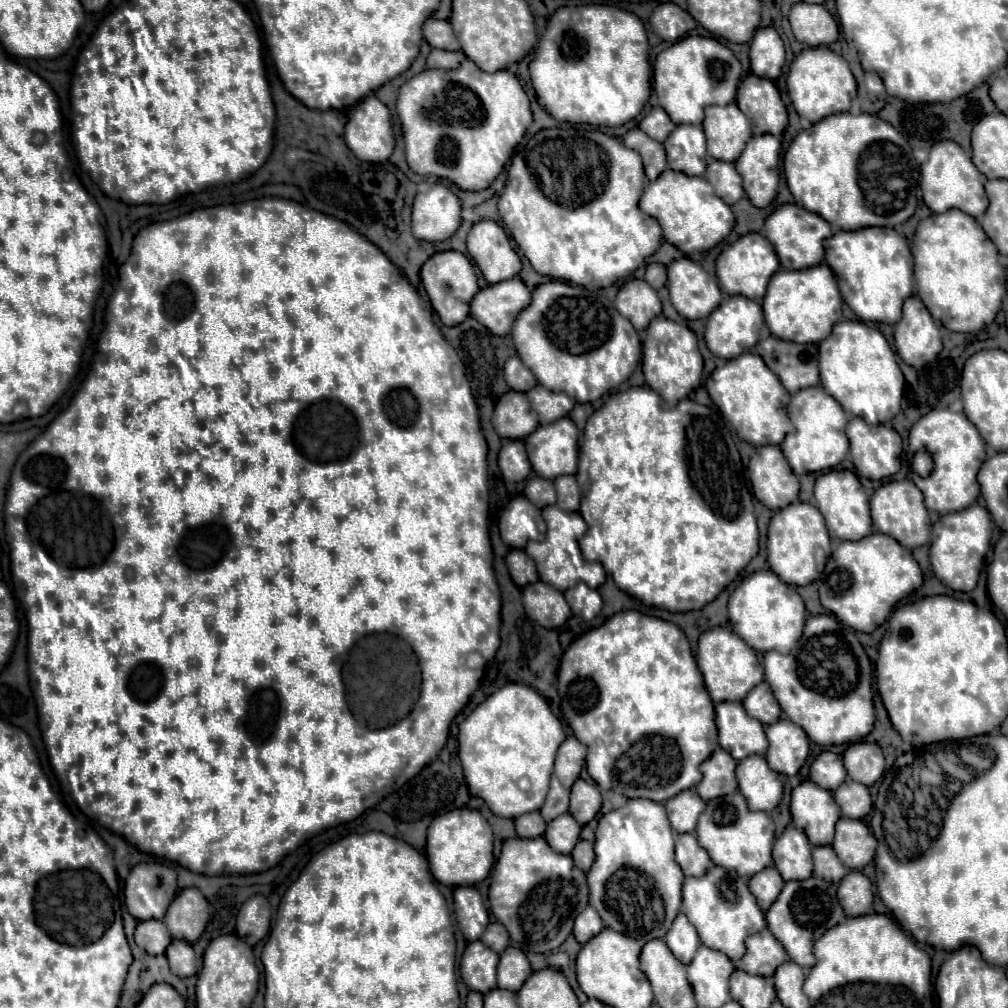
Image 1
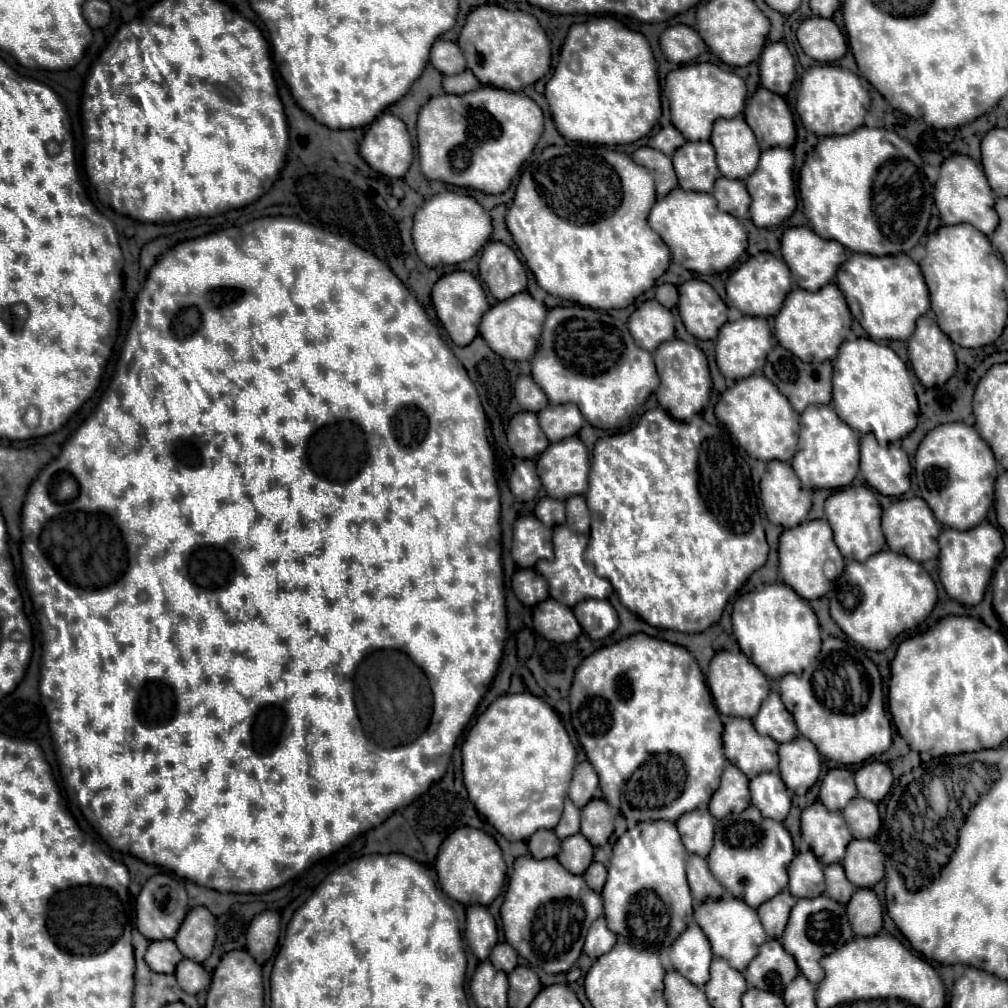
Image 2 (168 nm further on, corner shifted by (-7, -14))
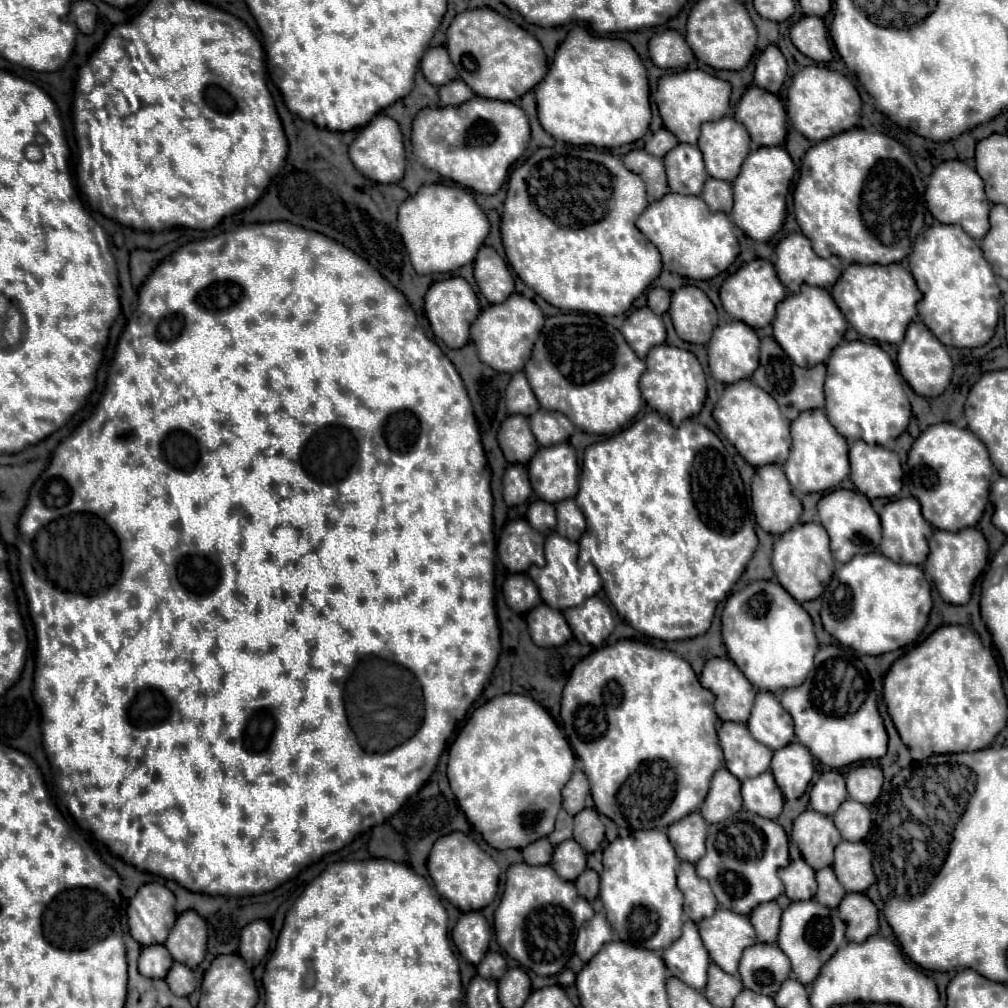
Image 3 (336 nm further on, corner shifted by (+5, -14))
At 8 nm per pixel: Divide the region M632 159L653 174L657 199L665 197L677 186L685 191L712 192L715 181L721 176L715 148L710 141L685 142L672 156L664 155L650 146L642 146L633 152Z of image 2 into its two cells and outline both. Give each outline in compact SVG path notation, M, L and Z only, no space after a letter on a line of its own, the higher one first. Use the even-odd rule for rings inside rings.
M710 141L685 142L672 155L672 165L678 179L678 187L685 191L712 192L715 181L721 176L716 163L715 148Z
M642 146L633 152L632 159L653 174L657 199L677 188L678 179L672 165L672 156L664 155L662 151L650 146Z

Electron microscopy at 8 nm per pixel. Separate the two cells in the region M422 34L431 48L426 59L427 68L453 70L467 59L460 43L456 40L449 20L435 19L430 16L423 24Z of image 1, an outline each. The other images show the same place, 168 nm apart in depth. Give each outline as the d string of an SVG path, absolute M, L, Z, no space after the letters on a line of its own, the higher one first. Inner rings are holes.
M430 16L422 27L423 39L429 43L431 49L446 51L461 50L449 20L435 19Z
M431 49L428 58L426 59L427 68L430 69L456 69L462 62L465 61L466 54L459 51L446 51L440 49Z

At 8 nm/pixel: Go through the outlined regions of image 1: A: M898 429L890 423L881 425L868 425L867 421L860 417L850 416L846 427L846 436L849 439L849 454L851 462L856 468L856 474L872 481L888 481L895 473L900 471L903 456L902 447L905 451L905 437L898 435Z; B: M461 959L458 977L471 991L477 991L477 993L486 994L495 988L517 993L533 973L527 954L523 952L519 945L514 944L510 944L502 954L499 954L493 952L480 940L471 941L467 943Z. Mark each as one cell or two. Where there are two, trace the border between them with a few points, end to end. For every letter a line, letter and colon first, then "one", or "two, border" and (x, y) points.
A: one
B: two, border (499, 954), (496, 966), (497, 987)

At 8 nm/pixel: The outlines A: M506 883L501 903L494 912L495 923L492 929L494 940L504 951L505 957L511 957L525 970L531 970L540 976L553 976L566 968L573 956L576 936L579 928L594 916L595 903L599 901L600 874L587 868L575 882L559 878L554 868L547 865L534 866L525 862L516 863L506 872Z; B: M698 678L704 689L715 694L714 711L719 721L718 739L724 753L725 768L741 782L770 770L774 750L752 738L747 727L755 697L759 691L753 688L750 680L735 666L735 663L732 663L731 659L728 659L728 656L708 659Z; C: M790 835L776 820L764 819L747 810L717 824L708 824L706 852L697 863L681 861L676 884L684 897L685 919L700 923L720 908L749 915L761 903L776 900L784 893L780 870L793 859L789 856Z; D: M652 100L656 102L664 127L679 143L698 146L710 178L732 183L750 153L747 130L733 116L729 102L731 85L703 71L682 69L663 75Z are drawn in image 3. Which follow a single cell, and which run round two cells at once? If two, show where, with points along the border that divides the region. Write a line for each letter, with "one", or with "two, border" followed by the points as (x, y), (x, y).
A: two, border (575, 882), (576, 891), (593, 904)
B: two, border (719, 723), (722, 721), (733, 721), (746, 724)
C: two, border (694, 864), (695, 870), (710, 884), (710, 888), (719, 906)
D: two, border (729, 114), (718, 119), (705, 121), (699, 127), (697, 144)

